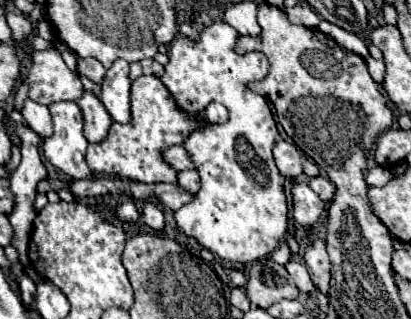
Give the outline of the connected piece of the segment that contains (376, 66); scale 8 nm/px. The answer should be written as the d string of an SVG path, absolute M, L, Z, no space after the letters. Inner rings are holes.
M372 56L366 58L366 64L368 64L368 70L370 70L370 76L382 84L382 78L384 78L384 62L382 60L374 60Z

